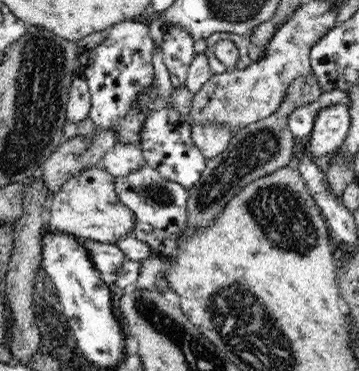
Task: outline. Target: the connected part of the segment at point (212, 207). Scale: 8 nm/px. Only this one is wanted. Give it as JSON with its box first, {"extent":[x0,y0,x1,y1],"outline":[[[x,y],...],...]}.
{"extent":[186,73,323,230],"outline":[[[314,73],[294,79],[284,95],[284,101],[272,115],[241,127],[238,133],[231,137],[228,147],[220,155],[206,161],[201,179],[188,189],[186,228],[195,230],[211,224],[242,187],[290,163],[290,159],[294,157],[292,153],[295,135],[290,131],[288,116],[298,107],[320,99],[323,91],[318,82]]]}

